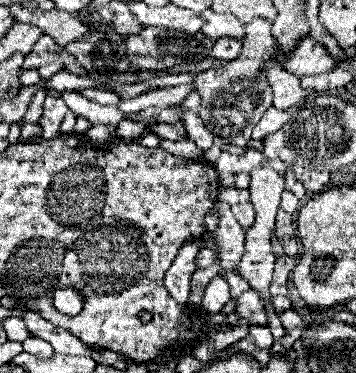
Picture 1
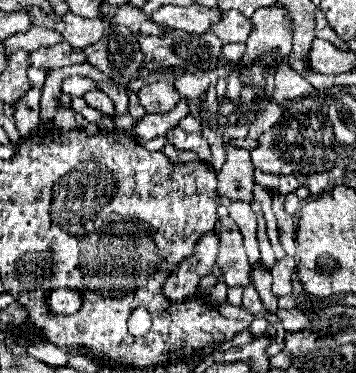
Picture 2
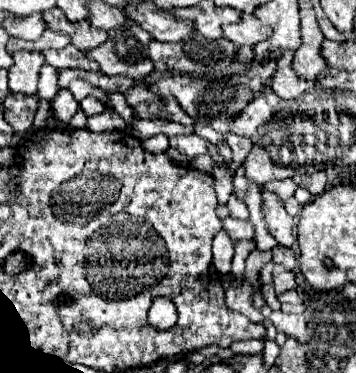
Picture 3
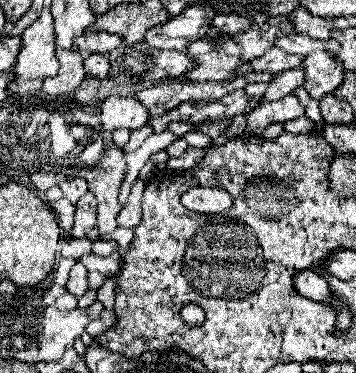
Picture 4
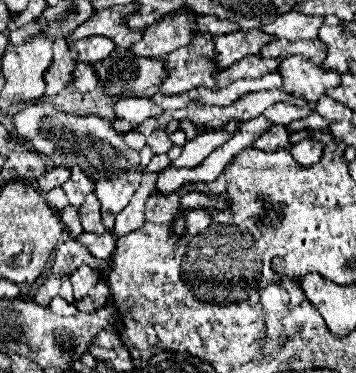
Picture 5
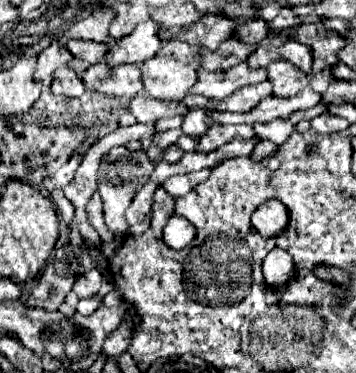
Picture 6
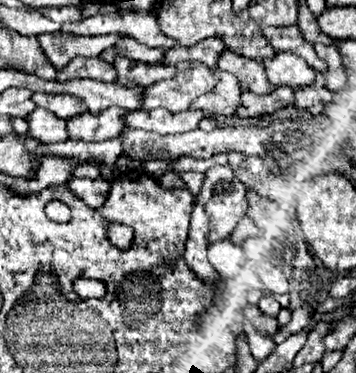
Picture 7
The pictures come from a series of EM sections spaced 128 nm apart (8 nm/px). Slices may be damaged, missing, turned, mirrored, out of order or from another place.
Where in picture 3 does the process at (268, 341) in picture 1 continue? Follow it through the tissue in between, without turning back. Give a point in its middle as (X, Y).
(250, 372)

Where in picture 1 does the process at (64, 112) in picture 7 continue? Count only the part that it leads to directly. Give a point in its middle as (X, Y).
(4, 85)

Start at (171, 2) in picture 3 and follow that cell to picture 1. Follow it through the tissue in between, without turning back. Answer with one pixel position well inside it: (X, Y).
(155, 0)

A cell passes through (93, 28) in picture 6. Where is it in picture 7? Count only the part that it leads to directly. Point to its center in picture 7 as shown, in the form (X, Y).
(283, 39)

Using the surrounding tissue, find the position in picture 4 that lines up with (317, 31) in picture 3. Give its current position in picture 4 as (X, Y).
(38, 31)

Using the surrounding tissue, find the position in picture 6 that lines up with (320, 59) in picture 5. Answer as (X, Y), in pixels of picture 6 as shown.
(320, 59)

